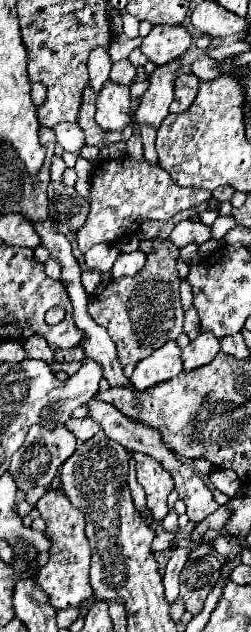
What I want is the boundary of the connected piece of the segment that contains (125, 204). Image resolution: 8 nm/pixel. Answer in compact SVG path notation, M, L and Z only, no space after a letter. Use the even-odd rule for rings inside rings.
M120 156L116 160L106 160L96 166L92 176L92 188L90 188L90 214L88 222L78 230L78 248L80 252L88 252L94 244L100 242L118 242L126 234L132 234L138 230L138 226L152 218L152 220L170 220L180 210L198 206L206 202L212 194L202 188L184 188L172 182L166 170L160 166L150 166L146 160L138 162L128 156Z

